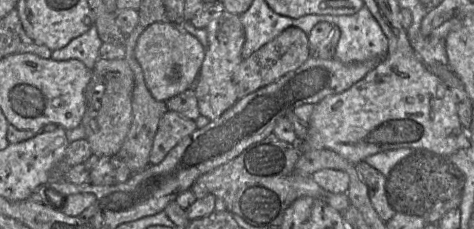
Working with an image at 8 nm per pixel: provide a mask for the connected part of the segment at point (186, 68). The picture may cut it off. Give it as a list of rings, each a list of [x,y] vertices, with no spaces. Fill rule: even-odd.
[[[156,22],[140,35],[135,55],[142,67],[145,83],[157,101],[166,102],[190,89],[197,80],[205,57],[205,48],[200,41],[181,28],[167,22]]]

